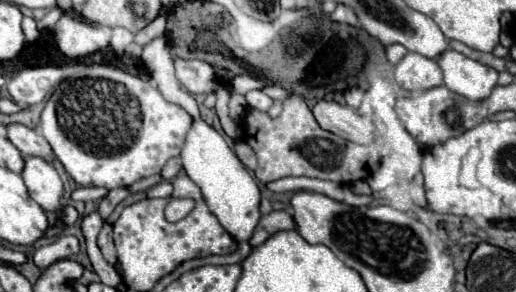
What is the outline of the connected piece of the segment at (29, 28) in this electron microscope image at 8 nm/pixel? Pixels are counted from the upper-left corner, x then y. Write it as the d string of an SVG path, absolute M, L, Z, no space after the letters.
M24 17L22 19L22 31L24 31L24 37L26 37L26 41L36 41L38 39L38 29L36 29L36 21L32 19L32 17Z

